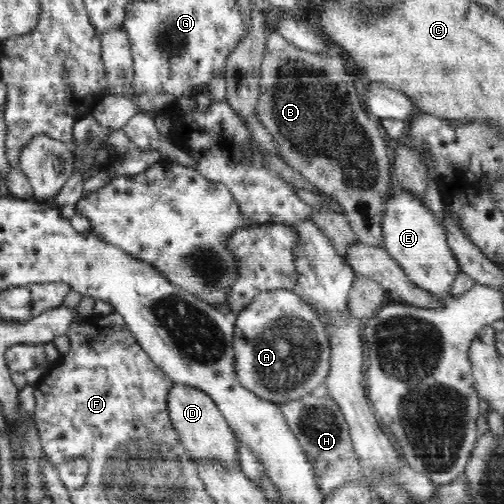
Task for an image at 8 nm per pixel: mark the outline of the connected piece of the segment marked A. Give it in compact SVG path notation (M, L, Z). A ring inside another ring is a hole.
M271 290L254 297L236 315L235 337L232 340L238 355L236 370L241 384L260 398L283 403L315 392L324 384L330 368L329 335L320 315L306 302L297 290Z

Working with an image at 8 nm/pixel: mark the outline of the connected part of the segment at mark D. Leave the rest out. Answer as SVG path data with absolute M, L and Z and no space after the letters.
M172 382L168 412L177 432L176 437L184 445L185 454L194 462L195 467L202 468L204 464L210 464L224 468L225 472L242 472L237 436L206 393Z

